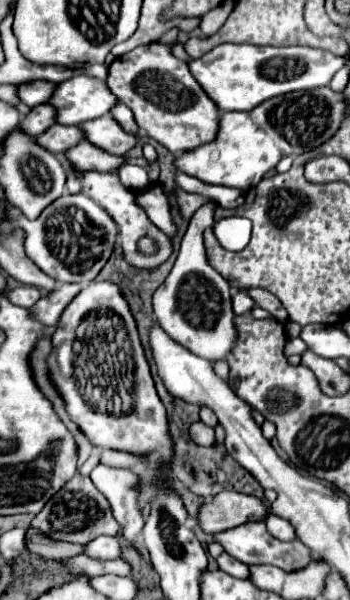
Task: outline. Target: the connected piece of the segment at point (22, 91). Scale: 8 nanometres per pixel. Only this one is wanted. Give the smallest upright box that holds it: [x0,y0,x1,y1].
[17,80,55,108]

